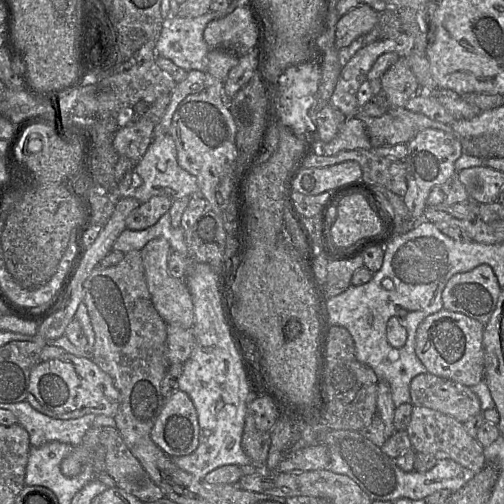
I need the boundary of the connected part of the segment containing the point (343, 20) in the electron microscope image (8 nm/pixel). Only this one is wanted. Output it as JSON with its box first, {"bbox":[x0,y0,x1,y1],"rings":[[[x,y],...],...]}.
{"bbox":[335,4,379,49],"rings":[[[367,4],[357,7],[339,17],[335,28],[336,49],[356,45],[356,41],[377,24],[379,13]]]}

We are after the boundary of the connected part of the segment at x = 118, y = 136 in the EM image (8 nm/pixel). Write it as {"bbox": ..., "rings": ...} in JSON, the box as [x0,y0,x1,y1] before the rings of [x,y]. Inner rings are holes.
{"bbox":[112,120,155,164],"rings":[[[139,120],[118,128],[112,137],[113,148],[120,157],[137,164],[153,140],[155,125],[150,120]]]}

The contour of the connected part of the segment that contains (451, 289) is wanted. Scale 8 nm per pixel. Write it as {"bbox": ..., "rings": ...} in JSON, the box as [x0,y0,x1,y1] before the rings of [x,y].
{"bbox":[442,264,501,325],"rings":[[[482,264],[468,272],[457,273],[449,279],[442,292],[443,308],[463,313],[485,325],[496,308],[501,289],[492,267]]]}

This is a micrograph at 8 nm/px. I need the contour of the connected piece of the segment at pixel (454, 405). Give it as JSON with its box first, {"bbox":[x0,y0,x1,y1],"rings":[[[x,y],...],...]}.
{"bbox":[410,373,482,423],"rings":[[[431,373],[416,375],[410,382],[411,403],[449,415],[461,423],[482,412],[480,399],[470,386]]]}

